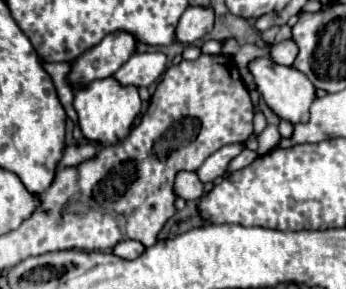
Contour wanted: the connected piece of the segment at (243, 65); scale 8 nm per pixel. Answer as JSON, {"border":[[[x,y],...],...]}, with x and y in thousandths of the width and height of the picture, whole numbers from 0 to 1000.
{"border":[[[699,156],[699,163],[688,170],[688,183],[676,190],[676,211],[682,211],[682,225],[688,225],[688,246],[694,246],[694,260],[699,260],[699,273],[711,280],[711,294],[717,294],[723,315],[734,315],[740,294],[734,294],[734,266],[728,266],[728,253],[723,253],[723,239],[717,239],[717,218],[734,211],[734,204],[746,204],[751,190],[763,190],[763,176],[780,176],[780,156],[763,163],[763,170],[746,163],[746,156]]]}

